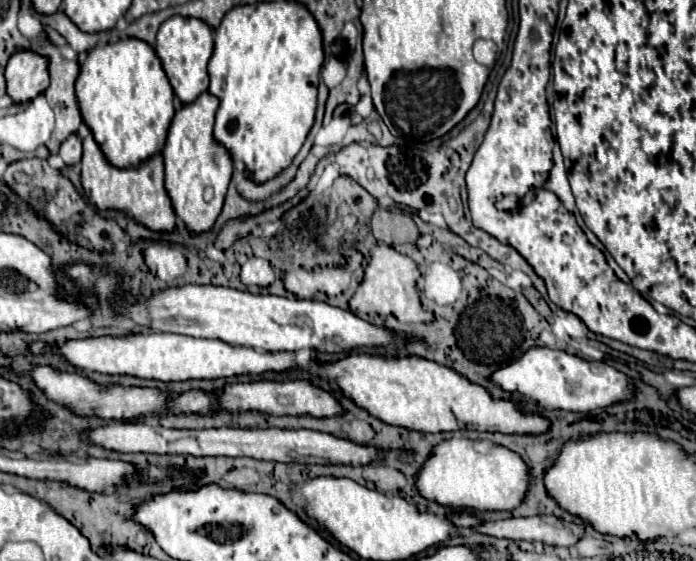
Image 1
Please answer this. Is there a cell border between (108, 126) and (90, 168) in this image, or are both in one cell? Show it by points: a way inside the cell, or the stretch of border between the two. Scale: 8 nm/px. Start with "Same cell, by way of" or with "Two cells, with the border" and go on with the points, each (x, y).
Two cells, with the border (91, 131), (94, 135), (94, 140), (102, 147), (108, 160), (118, 166), (118, 168), (137, 166), (150, 156), (161, 153)

